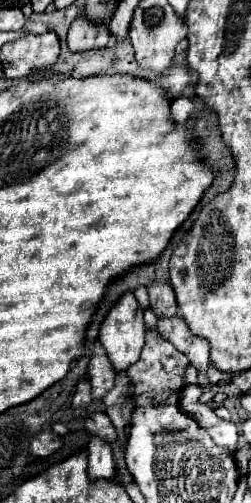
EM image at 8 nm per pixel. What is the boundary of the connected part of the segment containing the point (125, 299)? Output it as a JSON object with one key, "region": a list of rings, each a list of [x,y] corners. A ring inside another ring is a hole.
{"region":[[[131,291],[121,295],[105,315],[99,327],[99,341],[115,371],[125,371],[139,359],[145,343],[145,323],[143,309]]]}

